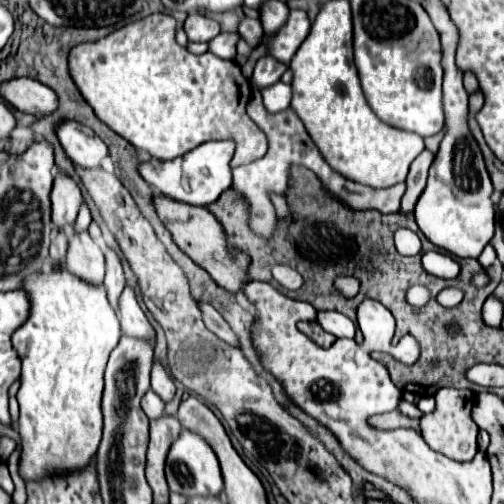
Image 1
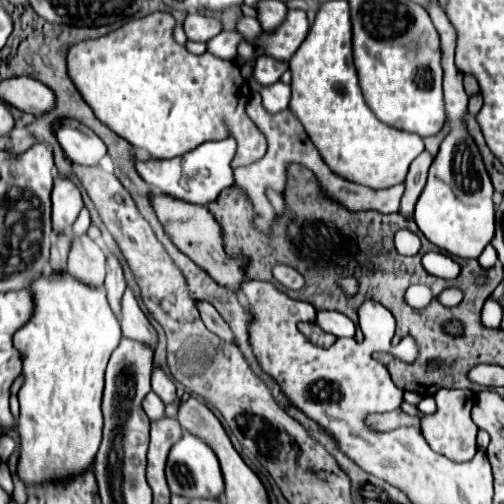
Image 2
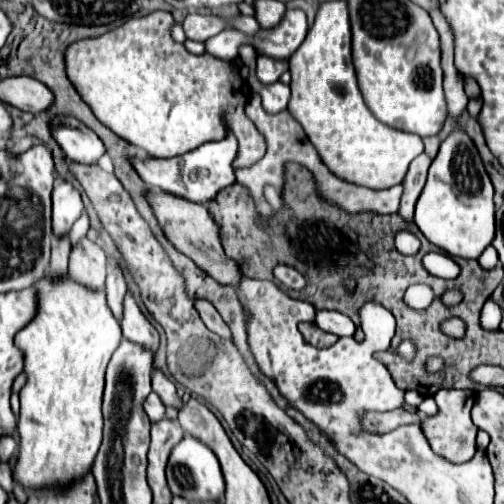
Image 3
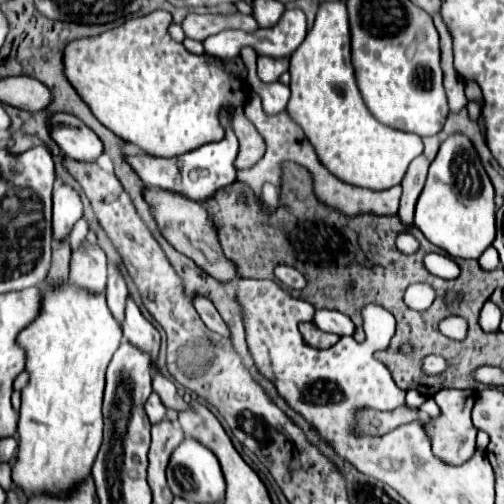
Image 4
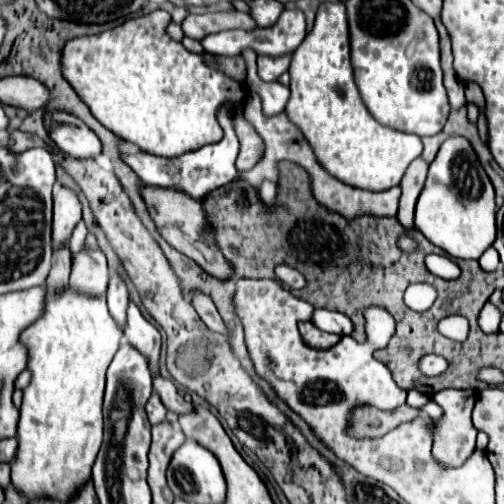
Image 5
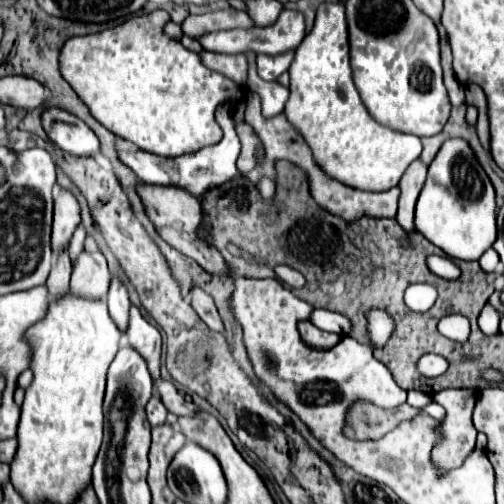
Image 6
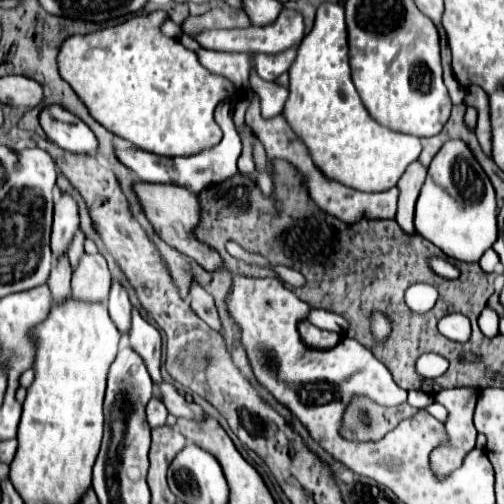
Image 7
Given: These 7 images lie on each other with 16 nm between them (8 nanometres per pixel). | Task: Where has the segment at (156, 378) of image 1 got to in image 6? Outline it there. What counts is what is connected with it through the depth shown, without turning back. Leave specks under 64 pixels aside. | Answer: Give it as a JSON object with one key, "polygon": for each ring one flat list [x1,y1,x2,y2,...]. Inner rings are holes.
{"polygon":[[158,378,158,380,154,380,154,388,156,388,160,400,164,402,164,406,170,412,174,412,176,416,188,416,188,414,196,414,198,412,198,406,186,404,184,396,178,394,178,390,176,390,176,386,172,382,168,382,164,378]]}

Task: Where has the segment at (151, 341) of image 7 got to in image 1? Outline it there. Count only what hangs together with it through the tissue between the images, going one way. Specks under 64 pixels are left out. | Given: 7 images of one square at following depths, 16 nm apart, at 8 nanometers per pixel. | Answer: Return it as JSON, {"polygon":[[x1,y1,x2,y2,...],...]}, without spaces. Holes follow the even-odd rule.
{"polygon":[[128,284,124,286,124,292,120,294,120,300,118,300,118,316,120,316,120,326,124,334,154,340,154,328,146,320,136,300,136,294]]}

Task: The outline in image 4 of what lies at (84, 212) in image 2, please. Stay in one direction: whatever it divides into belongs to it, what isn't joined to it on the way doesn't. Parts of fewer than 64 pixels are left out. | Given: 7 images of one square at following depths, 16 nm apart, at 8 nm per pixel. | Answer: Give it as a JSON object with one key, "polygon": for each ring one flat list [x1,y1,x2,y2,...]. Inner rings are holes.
{"polygon":[[82,216,74,225,69,236,71,251,77,250,80,247,80,244,87,236,88,229,87,220]]}

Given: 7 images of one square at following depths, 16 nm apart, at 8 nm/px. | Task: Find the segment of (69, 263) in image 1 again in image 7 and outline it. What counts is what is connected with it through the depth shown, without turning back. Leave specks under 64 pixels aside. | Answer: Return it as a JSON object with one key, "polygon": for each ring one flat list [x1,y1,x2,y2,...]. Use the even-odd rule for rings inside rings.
{"polygon":[[100,252,82,254,76,270,72,272,72,294,80,300,104,302,108,300,110,280,110,270]]}

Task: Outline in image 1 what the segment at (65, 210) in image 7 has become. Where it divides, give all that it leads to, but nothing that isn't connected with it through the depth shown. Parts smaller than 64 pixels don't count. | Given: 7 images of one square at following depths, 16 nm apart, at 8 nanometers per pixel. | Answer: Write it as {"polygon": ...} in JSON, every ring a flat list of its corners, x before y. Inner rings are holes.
{"polygon":[[56,170,50,200,52,200,52,222,56,228,62,230,66,224,76,220,82,194,78,184,68,174]]}

